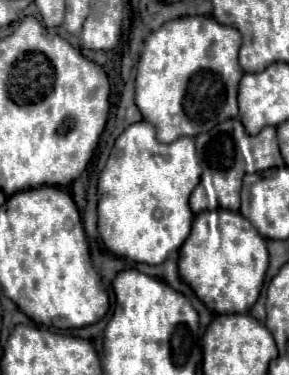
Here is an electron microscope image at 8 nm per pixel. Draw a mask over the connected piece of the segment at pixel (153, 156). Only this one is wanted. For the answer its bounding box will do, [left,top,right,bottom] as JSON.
[98,120,200,264]

